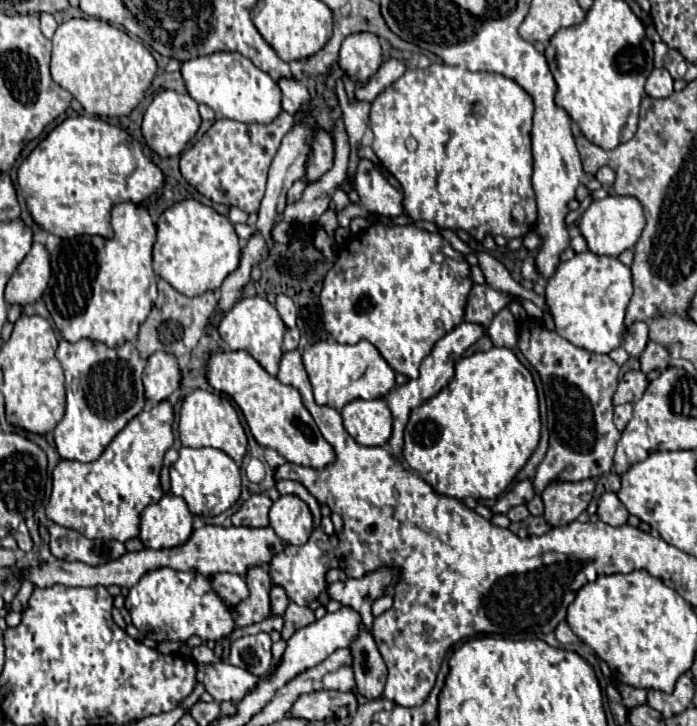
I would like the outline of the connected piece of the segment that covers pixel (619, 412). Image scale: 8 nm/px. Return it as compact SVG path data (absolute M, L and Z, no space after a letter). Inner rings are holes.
M623 403L615 407L615 425L619 431L625 429L625 425L629 423L629 419L633 417L633 405L631 403Z

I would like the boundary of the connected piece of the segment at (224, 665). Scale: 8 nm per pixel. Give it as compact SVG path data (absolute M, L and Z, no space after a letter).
M227 661L219 663L197 663L197 683L205 687L205 691L217 701L231 701L237 703L245 697L247 691L251 691L259 677L251 675L249 671L241 667L233 667Z

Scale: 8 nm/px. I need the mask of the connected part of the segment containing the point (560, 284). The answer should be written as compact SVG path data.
M591 251L579 253L561 263L547 279L547 305L555 319L557 333L591 353L611 353L625 339L625 309L633 295L631 271L617 257L599 257Z

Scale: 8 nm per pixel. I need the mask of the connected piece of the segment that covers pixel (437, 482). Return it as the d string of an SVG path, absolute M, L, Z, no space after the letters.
M493 347L463 357L449 385L411 411L403 459L439 495L495 499L535 451L539 429L537 389L531 373L511 349Z

